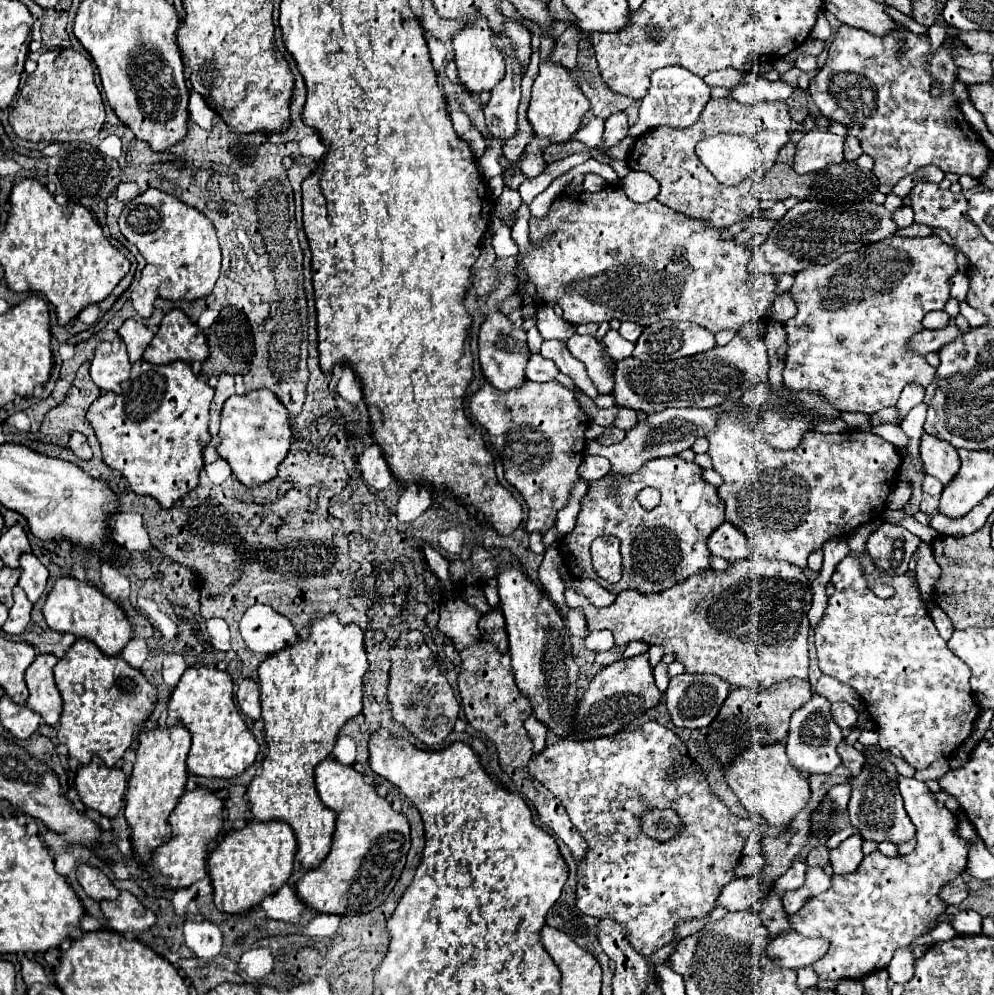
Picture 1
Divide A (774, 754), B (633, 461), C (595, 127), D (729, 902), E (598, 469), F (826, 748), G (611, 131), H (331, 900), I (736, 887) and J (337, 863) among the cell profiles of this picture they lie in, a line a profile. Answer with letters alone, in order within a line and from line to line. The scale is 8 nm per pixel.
A
B
C
D I
E
F
G
H J

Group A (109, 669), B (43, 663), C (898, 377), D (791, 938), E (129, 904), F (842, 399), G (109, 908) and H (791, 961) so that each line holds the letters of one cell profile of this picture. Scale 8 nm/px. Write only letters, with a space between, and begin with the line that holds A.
A
B
C F
D H
E G

